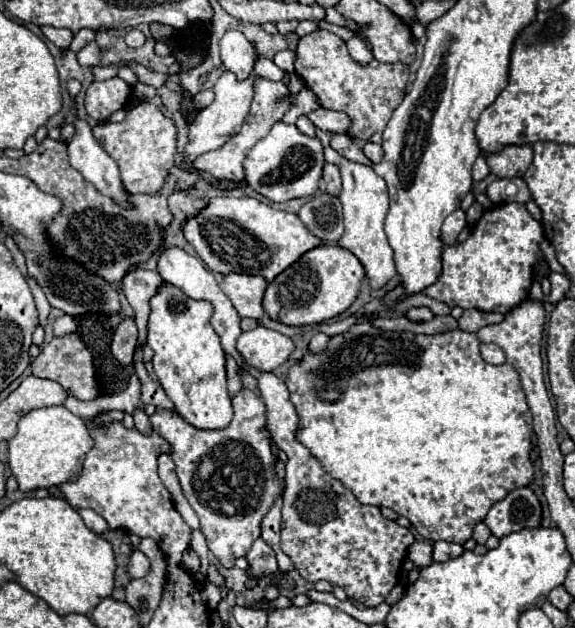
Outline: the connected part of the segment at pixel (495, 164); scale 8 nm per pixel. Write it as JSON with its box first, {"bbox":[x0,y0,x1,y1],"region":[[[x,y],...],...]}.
{"bbox":[481,145,533,177],"region":[[[507,145],[497,153],[481,153],[489,165],[489,169],[497,175],[497,177],[521,177],[531,159],[533,159],[533,147],[531,145]]]}

